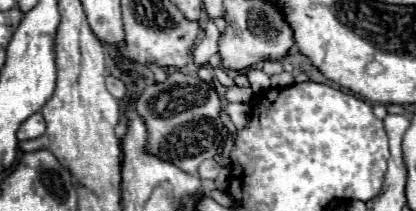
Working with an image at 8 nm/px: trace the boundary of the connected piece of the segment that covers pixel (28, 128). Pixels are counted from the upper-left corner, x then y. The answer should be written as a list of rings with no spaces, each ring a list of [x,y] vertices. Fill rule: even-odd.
[[[34,113],[32,117],[28,117],[28,119],[20,125],[20,129],[18,129],[18,139],[20,139],[20,141],[36,139],[36,137],[40,137],[44,131],[46,131],[46,123],[44,123],[42,113]]]

